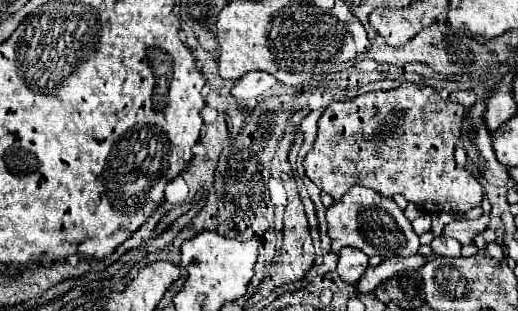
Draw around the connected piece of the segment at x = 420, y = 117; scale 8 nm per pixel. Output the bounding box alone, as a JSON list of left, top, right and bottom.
[303,83,483,213]

